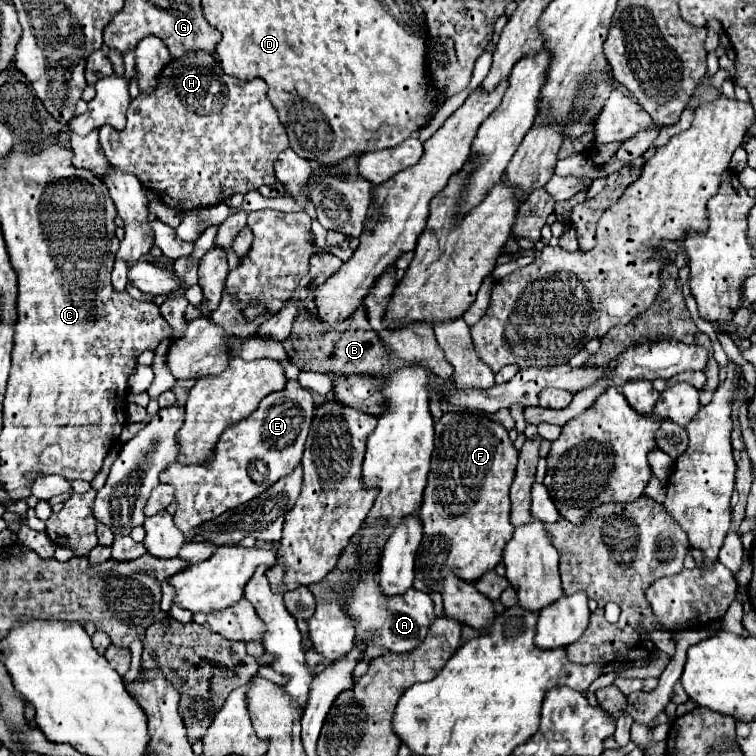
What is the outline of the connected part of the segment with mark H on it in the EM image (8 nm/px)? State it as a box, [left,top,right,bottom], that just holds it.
[100,52,288,212]

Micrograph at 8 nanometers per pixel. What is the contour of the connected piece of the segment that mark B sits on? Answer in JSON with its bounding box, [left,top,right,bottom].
[284,254,390,376]

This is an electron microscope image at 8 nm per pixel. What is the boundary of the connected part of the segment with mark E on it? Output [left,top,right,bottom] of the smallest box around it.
[160,380,316,540]

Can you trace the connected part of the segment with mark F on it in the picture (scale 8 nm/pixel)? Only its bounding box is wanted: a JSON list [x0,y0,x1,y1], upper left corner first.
[416,412,518,594]

